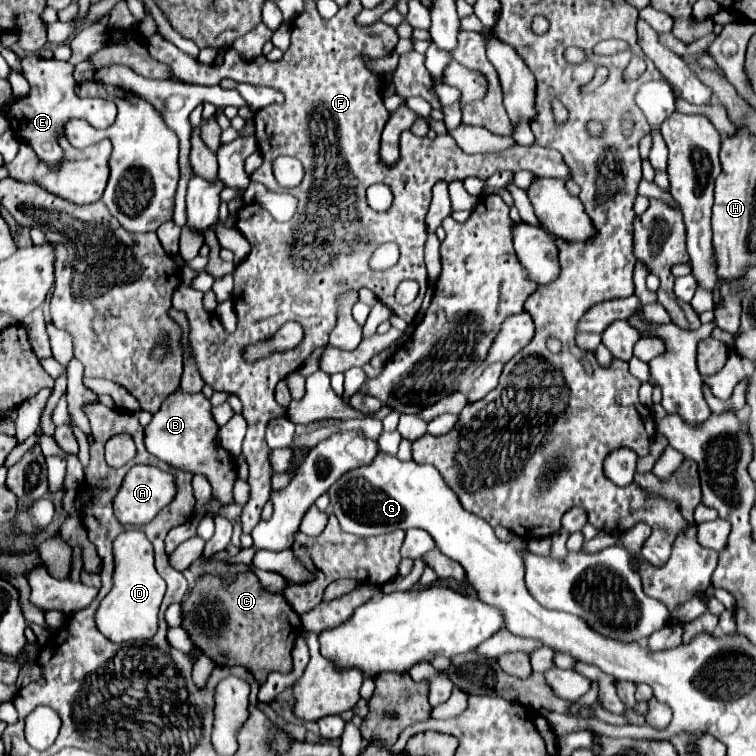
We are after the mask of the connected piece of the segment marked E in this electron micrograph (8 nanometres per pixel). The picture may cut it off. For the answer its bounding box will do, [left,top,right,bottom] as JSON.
[4,55,116,163]

